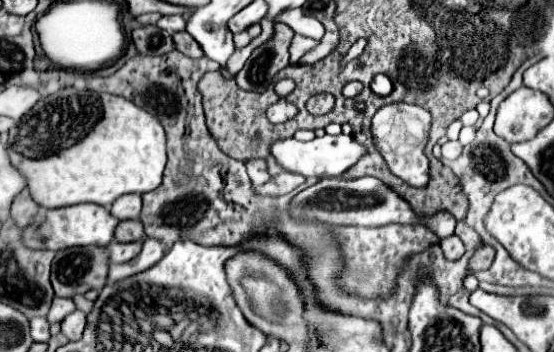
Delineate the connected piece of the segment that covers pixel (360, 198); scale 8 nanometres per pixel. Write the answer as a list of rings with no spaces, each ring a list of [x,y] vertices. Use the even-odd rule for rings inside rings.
[[[329,177],[329,179],[319,179],[315,185],[303,189],[297,193],[291,201],[293,215],[297,217],[307,217],[307,219],[317,219],[323,223],[331,225],[363,225],[363,227],[381,227],[389,223],[401,223],[401,225],[411,225],[411,223],[423,223],[431,233],[435,233],[439,239],[451,237],[455,231],[455,217],[451,213],[427,213],[419,215],[409,201],[399,197],[389,185],[385,185],[377,177],[359,177],[359,179],[343,179],[343,177]]]

